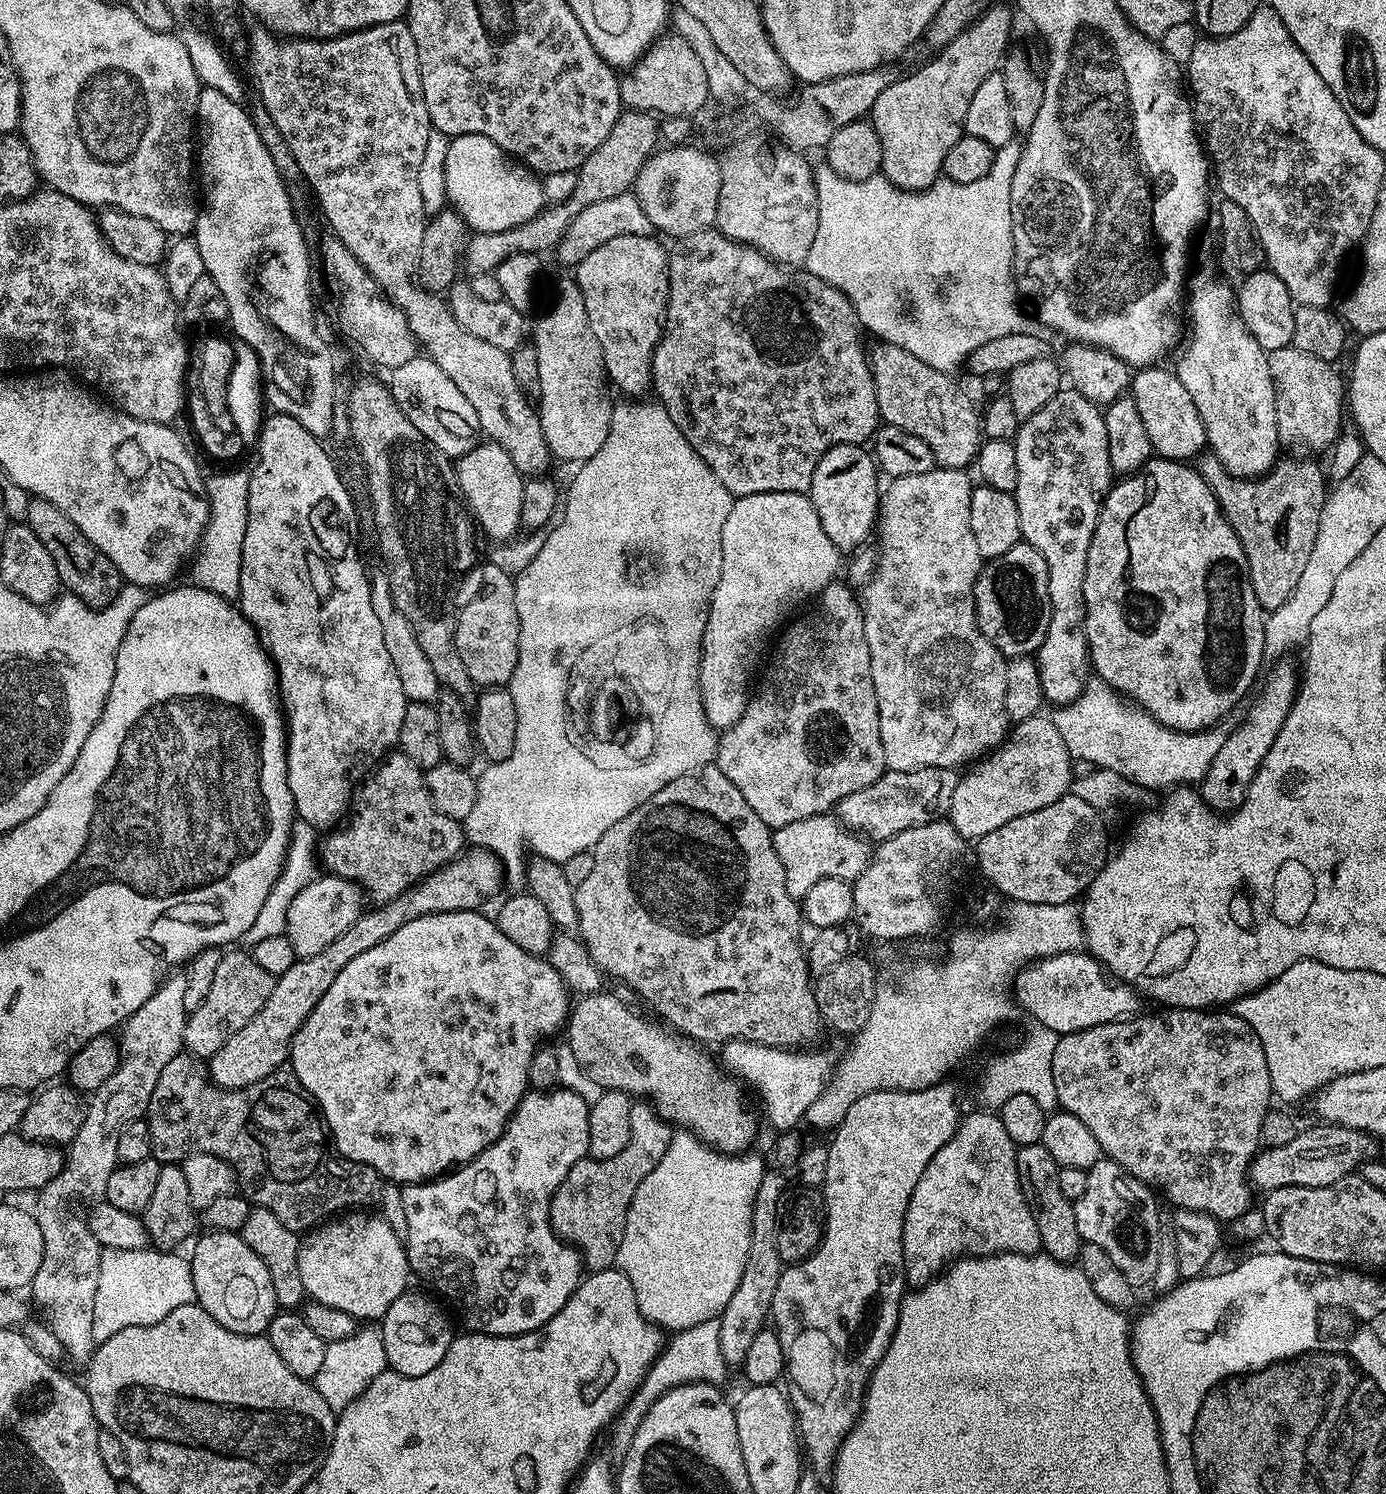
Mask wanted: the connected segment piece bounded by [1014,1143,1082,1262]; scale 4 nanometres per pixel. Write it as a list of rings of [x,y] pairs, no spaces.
[[[1041,1143],[1019,1145],[1014,1155],[1020,1189],[1030,1206],[1030,1214],[1034,1214],[1043,1255],[1065,1262],[1075,1261],[1080,1255],[1082,1241],[1078,1234],[1078,1222],[1074,1218],[1073,1201],[1066,1199],[1058,1187],[1060,1165],[1050,1158],[1050,1150],[1046,1150],[1046,1146]]]

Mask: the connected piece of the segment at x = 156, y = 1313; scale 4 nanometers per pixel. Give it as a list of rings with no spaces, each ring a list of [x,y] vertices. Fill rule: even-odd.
[[[105,1248],[100,1253],[98,1290],[94,1294],[94,1338],[97,1342],[126,1330],[126,1326],[150,1326],[162,1322],[170,1310],[193,1303],[196,1298],[192,1266],[176,1250]]]

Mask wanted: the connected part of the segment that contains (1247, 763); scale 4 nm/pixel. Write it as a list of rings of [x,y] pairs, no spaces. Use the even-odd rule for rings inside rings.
[[[1288,662],[1277,663],[1268,681],[1259,685],[1260,697],[1253,702],[1252,709],[1249,712],[1247,710],[1240,725],[1223,743],[1204,779],[1198,784],[1199,799],[1217,814],[1230,814],[1244,801],[1250,790],[1250,782],[1254,782],[1254,774],[1258,774],[1270,746],[1274,746],[1274,738],[1278,738],[1278,730],[1282,730],[1282,722],[1286,722],[1290,714],[1298,691],[1298,672],[1284,663]]]

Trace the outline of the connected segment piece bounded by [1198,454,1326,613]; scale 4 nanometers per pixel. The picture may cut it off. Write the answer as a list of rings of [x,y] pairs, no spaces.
[[[1201,455],[1198,462],[1200,477],[1210,486],[1224,517],[1238,534],[1238,542],[1242,542],[1254,598],[1265,613],[1278,610],[1298,586],[1310,550],[1314,550],[1318,518],[1322,518],[1326,499],[1325,469],[1312,460],[1281,459],[1265,476],[1245,478],[1231,476],[1214,455]]]

